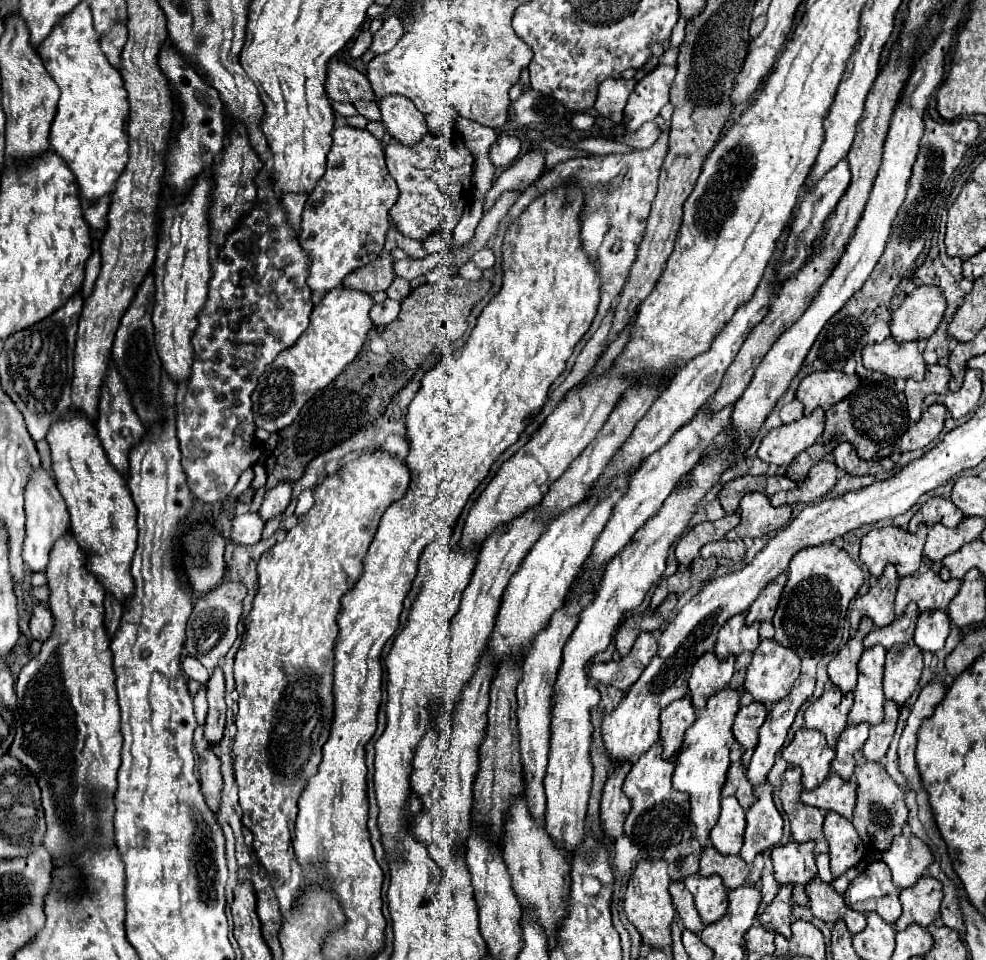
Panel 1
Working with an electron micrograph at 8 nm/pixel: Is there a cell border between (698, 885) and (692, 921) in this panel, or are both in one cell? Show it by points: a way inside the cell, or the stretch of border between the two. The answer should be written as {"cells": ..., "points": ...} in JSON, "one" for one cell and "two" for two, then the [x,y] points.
{"cells":"two","points":[[680,880],[692,893],[698,914],[703,923]]}

